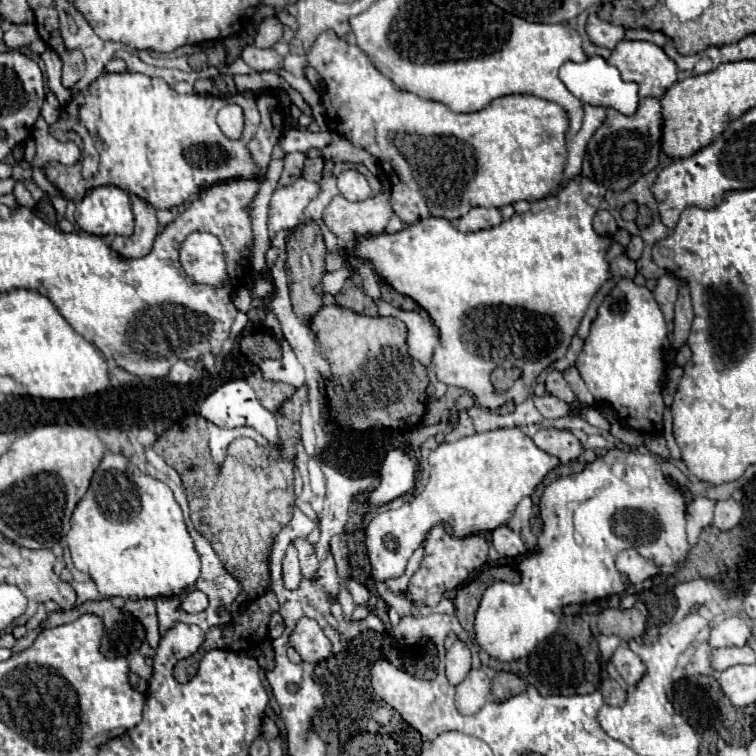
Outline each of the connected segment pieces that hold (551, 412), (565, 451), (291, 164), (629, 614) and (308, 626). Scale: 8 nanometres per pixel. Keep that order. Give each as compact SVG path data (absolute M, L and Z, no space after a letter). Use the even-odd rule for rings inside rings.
M543 394L543 396L533 396L533 402L537 406L537 410L545 416L545 418L561 418L569 414L569 406L567 402L559 400L553 394Z
M541 428L541 430L533 436L533 442L535 442L543 452L549 452L551 456L557 456L563 464L575 460L575 458L583 452L581 442L579 442L569 430Z
M303 152L287 154L287 158L285 158L285 166L283 166L283 174L281 174L281 178L279 178L279 188L291 186L293 182L297 182L297 180L301 178L303 162L305 162L305 154L303 154Z
M637 602L631 610L607 608L599 614L599 632L615 634L623 642L629 642L645 632L647 624L647 608L643 602Z
M301 618L297 622L287 646L295 648L303 662L319 662L331 654L331 642L325 638L321 626L311 618Z

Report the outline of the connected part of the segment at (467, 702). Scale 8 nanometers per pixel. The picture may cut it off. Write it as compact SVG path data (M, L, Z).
M471 670L469 676L457 686L457 708L461 714L475 714L485 702L491 692L491 680L483 670Z

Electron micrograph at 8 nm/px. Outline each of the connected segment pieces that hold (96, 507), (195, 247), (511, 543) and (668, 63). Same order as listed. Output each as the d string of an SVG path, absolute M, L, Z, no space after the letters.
M107 452L103 456L85 498L73 512L71 530L65 540L75 568L87 572L105 598L121 596L125 600L141 600L181 596L185 590L193 588L201 576L201 558L195 550L193 538L187 532L183 510L173 498L171 488L165 482L141 472L137 466L131 466L131 460L123 454Z
M209 232L189 234L179 250L179 262L183 272L195 284L221 288L231 282L231 274L225 262L225 250L217 236Z
M499 526L493 530L493 546L495 550L501 554L501 556L509 556L509 558L515 558L519 554L525 554L527 548L523 544L523 540L519 538L519 534L515 534L513 530L505 528L505 526Z
M623 40L615 46L607 62L621 72L623 80L639 84L641 98L661 98L677 82L677 64L653 42Z

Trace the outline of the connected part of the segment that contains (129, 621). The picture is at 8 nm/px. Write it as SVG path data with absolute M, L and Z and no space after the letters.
M109 600L85 602L69 612L61 612L61 610L51 612L45 618L43 628L55 628L65 622L73 622L75 618L79 618L83 614L95 614L103 620L105 636L101 642L101 652L107 658L119 658L119 656L135 654L139 650L143 636L145 636L143 626L131 614L125 614L123 610L115 608Z

